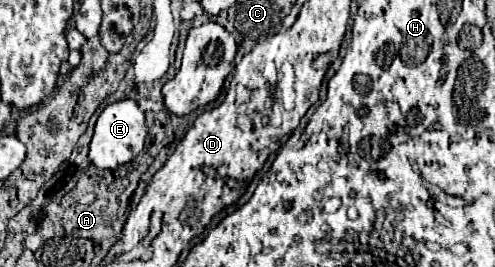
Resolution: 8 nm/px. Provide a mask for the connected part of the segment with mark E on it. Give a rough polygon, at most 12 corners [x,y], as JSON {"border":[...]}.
{"border":[[134,100],[108,104],[88,158],[118,170],[142,152],[148,128]]}

